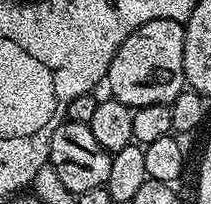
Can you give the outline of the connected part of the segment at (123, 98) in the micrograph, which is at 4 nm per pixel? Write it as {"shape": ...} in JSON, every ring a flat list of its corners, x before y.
{"shape":[[149,20,141,28,133,31,123,41,121,48,113,56,107,69,105,86,108,86,110,97,129,107,148,106,149,104,170,104,185,89,183,80,183,57,185,56,184,23,177,20]]}

